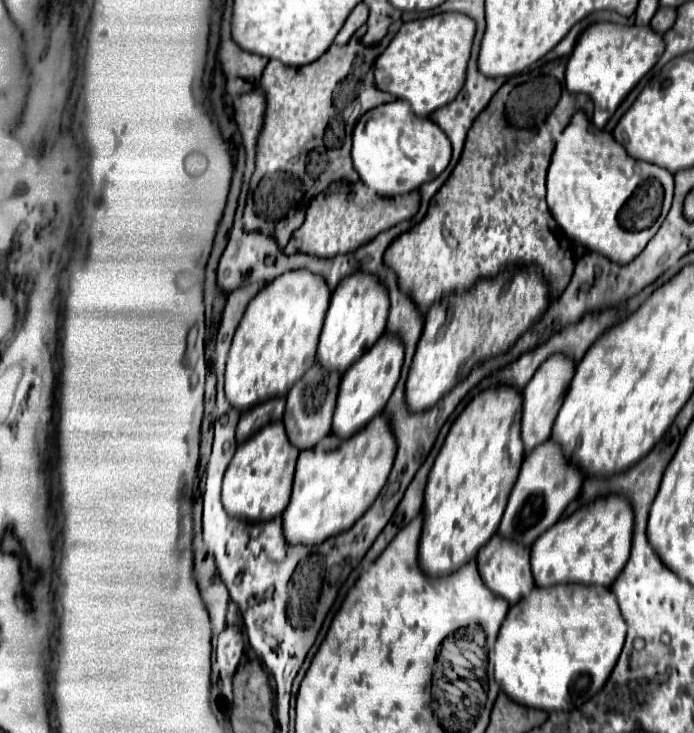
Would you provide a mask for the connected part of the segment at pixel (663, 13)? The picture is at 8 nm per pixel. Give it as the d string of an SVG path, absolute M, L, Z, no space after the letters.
M660 7L660 9L656 11L656 15L652 17L652 21L650 21L650 27L652 27L652 31L664 35L664 33L674 25L674 19L676 19L676 9Z

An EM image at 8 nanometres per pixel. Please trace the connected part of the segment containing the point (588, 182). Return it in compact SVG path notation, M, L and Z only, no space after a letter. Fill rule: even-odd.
M578 111L556 143L550 169L548 169L546 187L548 187L546 193L548 209L570 239L584 245L588 251L596 251L608 257L618 265L626 265L642 253L642 249L648 245L648 241L656 235L658 227L662 225L664 215L672 203L674 179L672 173L668 173L666 169L628 157L610 133L594 129L594 125L586 119L586 115ZM648 179L656 179L662 191L658 191L660 201L654 203L656 207L654 205L650 207L648 203L642 205L642 215L644 215L642 219L646 221L618 219L624 203L630 199L636 187ZM652 211L656 211L656 217L652 215ZM640 227L646 229L640 231Z

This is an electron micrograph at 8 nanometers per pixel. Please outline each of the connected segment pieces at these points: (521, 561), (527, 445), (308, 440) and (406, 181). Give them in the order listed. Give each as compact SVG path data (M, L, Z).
M494 535L484 545L484 549L480 549L480 553L476 555L478 571L480 571L480 577L482 577L484 585L496 597L506 599L510 605L516 605L534 587L532 573L530 573L530 557L528 557L528 553L530 553L528 549L520 549L520 545L512 545L510 541L500 539L500 535Z
M552 355L540 365L540 369L534 373L532 381L524 387L522 393L522 443L524 443L524 455L530 455L538 445L546 443L550 439L550 431L554 425L554 419L558 415L558 409L562 407L562 401L566 397L568 385L574 377L576 365L568 361L568 357Z
M318 363L308 369L308 373L290 389L286 399L286 413L284 413L284 427L290 443L298 449L310 449L320 439L324 439L330 433L332 413L336 405L336 393L338 393L340 375L338 373L326 373L320 369Z
M392 101L368 111L352 137L352 163L366 187L380 197L406 195L436 179L450 163L452 149L444 131L428 117L418 117L406 101Z

